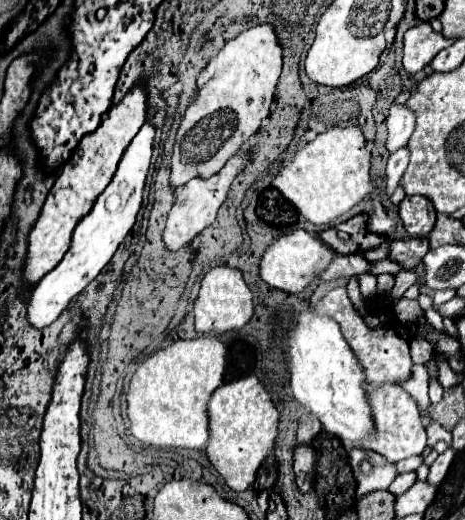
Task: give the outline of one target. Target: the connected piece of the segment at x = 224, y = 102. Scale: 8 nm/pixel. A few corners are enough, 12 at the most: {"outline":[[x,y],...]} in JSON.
{"outline":[[271,23],[227,41],[179,125],[173,187],[221,171],[269,117]]}

